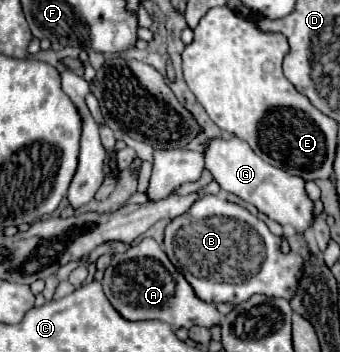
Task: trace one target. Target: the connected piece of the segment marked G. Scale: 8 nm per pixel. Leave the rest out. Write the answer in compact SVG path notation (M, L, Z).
M237 136L229 138L211 138L205 144L205 168L213 174L219 186L245 202L253 204L261 214L279 222L281 226L293 226L297 232L303 232L311 226L311 206L313 202L305 194L305 182L299 176L291 176L281 168L275 168L263 162L247 142Z

